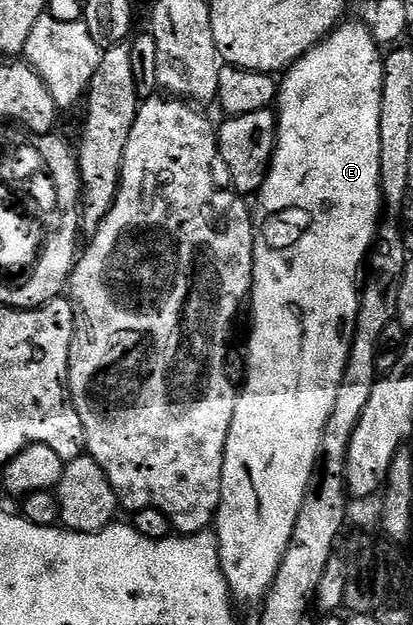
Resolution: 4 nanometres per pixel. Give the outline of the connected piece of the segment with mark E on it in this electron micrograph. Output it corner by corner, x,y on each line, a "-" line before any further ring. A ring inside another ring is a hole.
346,20
337,26
328,37
324,37
320,43
313,46
311,51
307,51
298,59
295,64
290,65
284,70
283,76
279,81
279,96
275,102
275,112
277,115
277,149
273,153
273,160
269,163
269,174
263,183
259,196
256,198
257,205
261,210
255,213
255,232
253,234
253,288
251,290
251,305
253,301
253,334
249,337
249,378
245,381
245,390
240,390
235,415
231,419
231,431
227,435
227,447
225,448
225,458
223,459
223,479
221,480
221,506
217,508
215,518
215,536
219,555
221,556
221,570
229,584
229,592
238,602
257,601
260,602
269,588
273,585
275,575
279,571
279,563
287,551
287,543
291,543
291,531
295,531
295,519
299,519
299,507
303,507
303,499
307,495
307,487
311,483
313,468
317,462
317,456
321,454
321,440
323,439
323,427
327,427
327,419
331,419
331,407
335,407
335,391
339,391
339,383
343,379
345,364
349,358
349,342
353,339
353,328
357,326
357,307
359,304
359,285
357,281
357,268
366,264
370,256
373,242
377,236
379,222
383,217
383,202
381,199
381,184
379,183
379,107
381,106
381,92
383,91
383,60
382,50
376,39
373,38
372,31
368,24
360,25
357,21

